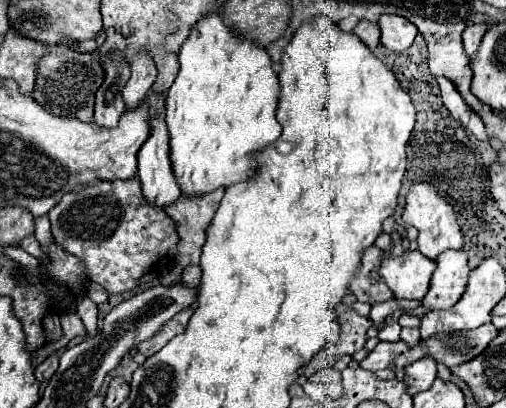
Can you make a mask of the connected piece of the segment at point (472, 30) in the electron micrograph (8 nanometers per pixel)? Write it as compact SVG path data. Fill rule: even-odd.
M470 24L464 30L462 38L464 38L464 50L468 52L468 56L474 56L476 54L476 50L478 50L478 46L480 46L482 36L486 34L486 30L488 30L486 24Z

